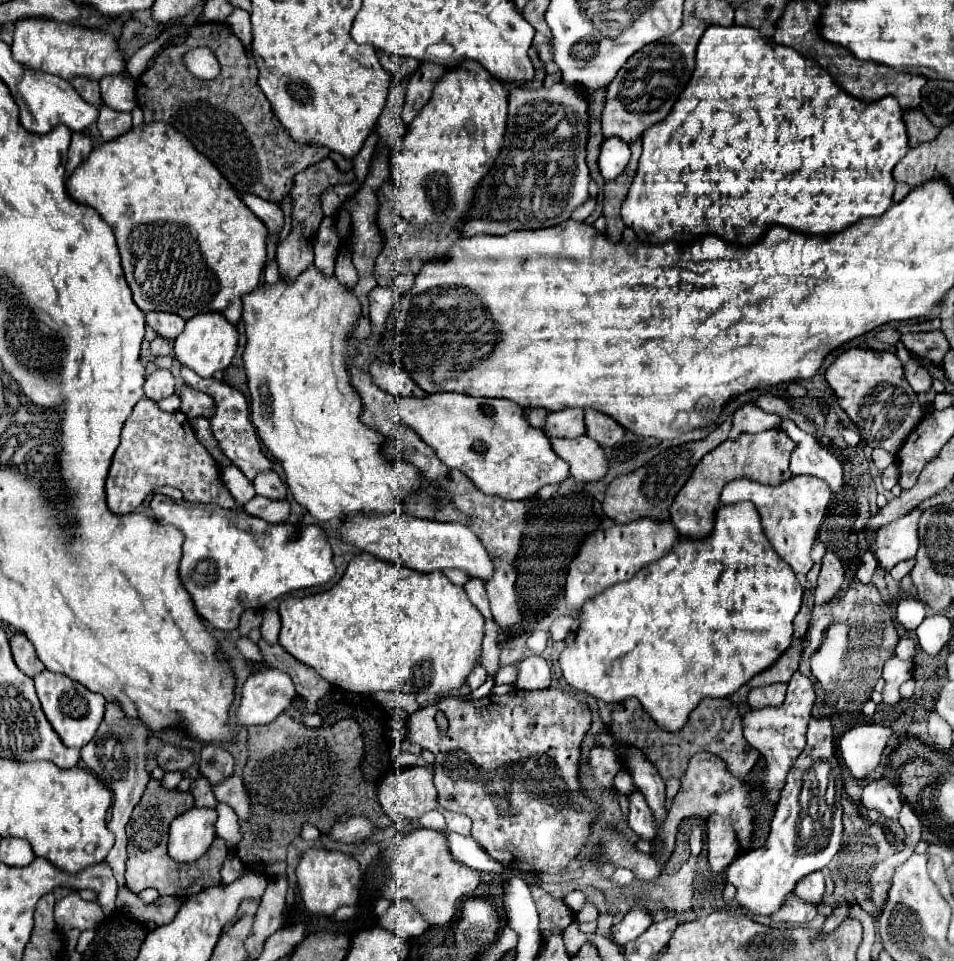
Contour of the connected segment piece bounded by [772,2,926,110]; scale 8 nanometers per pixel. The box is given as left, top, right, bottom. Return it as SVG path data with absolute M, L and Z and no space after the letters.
M790 2L786 12L782 14L782 18L776 24L772 40L776 44L784 44L784 46L790 46L790 48L798 50L806 58L816 60L824 70L830 72L830 76L836 80L836 84L844 92L848 92L850 96L854 96L858 100L874 102L874 100L878 100L882 96L894 96L898 100L898 104L902 106L902 110L918 108L918 104L920 104L920 90L926 84L924 76L896 72L896 70L886 68L886 66L876 64L876 62L862 62L856 56L852 56L846 48L842 48L840 44L826 42L818 34L818 26L816 26L816 18L818 16L820 16L820 6L816 2Z

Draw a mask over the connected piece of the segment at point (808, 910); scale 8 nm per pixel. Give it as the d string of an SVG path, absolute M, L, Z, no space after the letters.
M790 894L786 896L786 902L782 904L782 908L772 914L772 918L776 922L792 922L792 924L802 926L802 924L808 924L816 914L818 914L816 904L802 900L796 894Z

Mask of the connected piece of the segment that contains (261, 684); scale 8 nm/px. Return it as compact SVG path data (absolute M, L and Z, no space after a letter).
M262 670L252 674L242 688L238 724L268 724L282 714L298 696L292 678L280 670Z

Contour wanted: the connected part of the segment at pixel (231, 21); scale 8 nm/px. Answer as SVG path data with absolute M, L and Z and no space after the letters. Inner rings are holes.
M234 8L234 12L226 18L226 24L230 26L230 30L236 32L236 36L240 38L240 42L244 44L246 50L250 50L250 40L252 40L252 28L250 28L250 14L246 10Z

